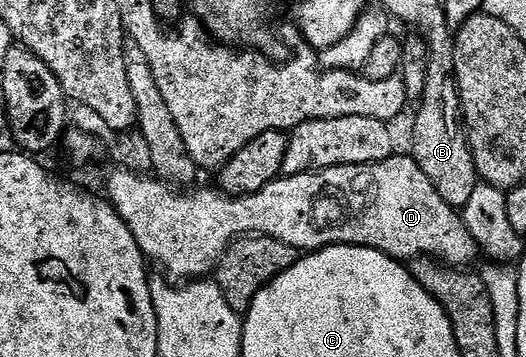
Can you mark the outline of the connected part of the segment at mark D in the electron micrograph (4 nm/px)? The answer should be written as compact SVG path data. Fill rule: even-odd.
M407 153L399 154L381 162L327 166L311 174L281 176L266 184L266 188L241 198L234 198L216 188L192 188L188 190L189 194L175 194L177 191L171 185L155 176L141 176L116 168L108 178L106 198L130 228L145 259L165 266L176 280L200 280L211 275L224 251L241 236L277 238L290 244L297 252L321 250L323 246L365 246L397 260L423 256L443 262L445 266L471 267L471 262L478 258L478 247L457 207L446 204L446 200L438 196L438 188L430 184L430 176L418 168L415 158Z

